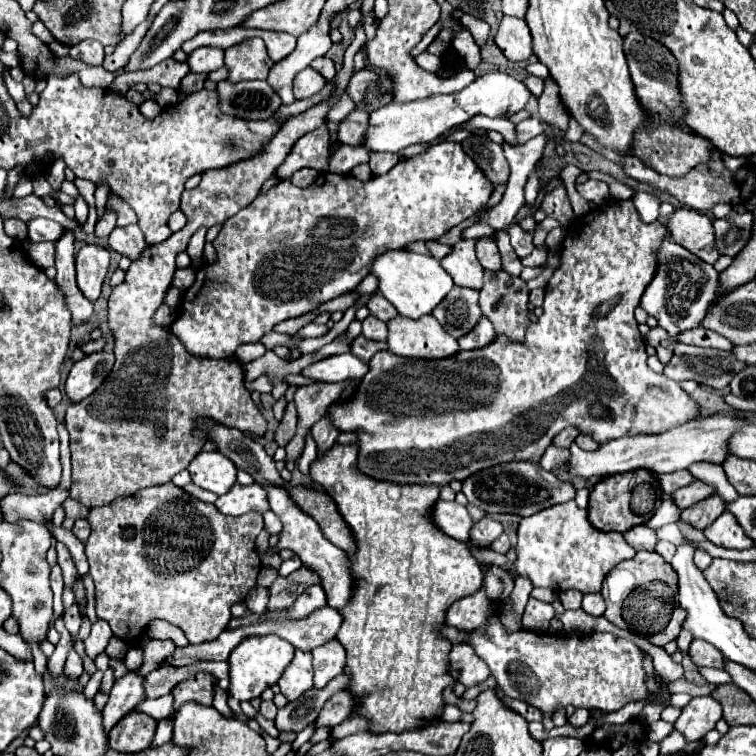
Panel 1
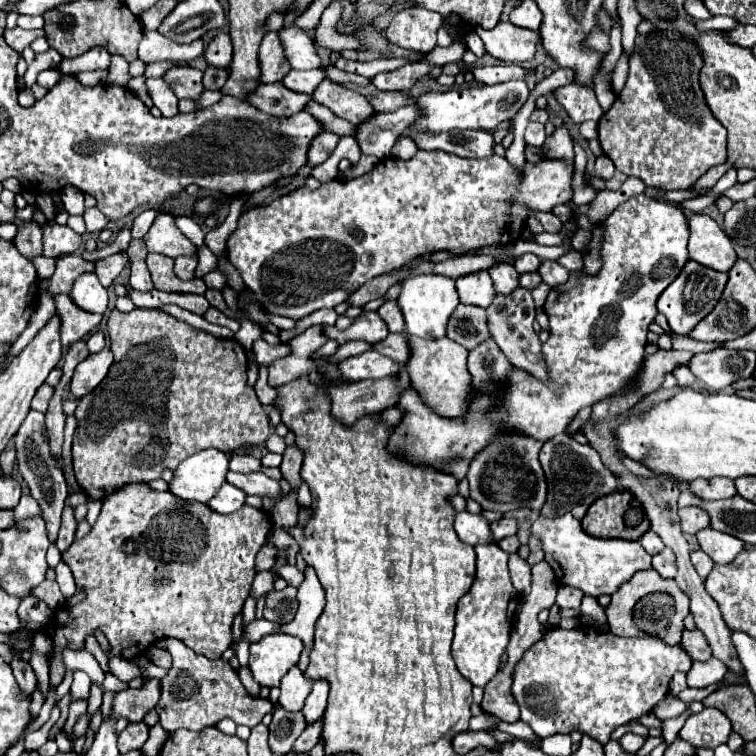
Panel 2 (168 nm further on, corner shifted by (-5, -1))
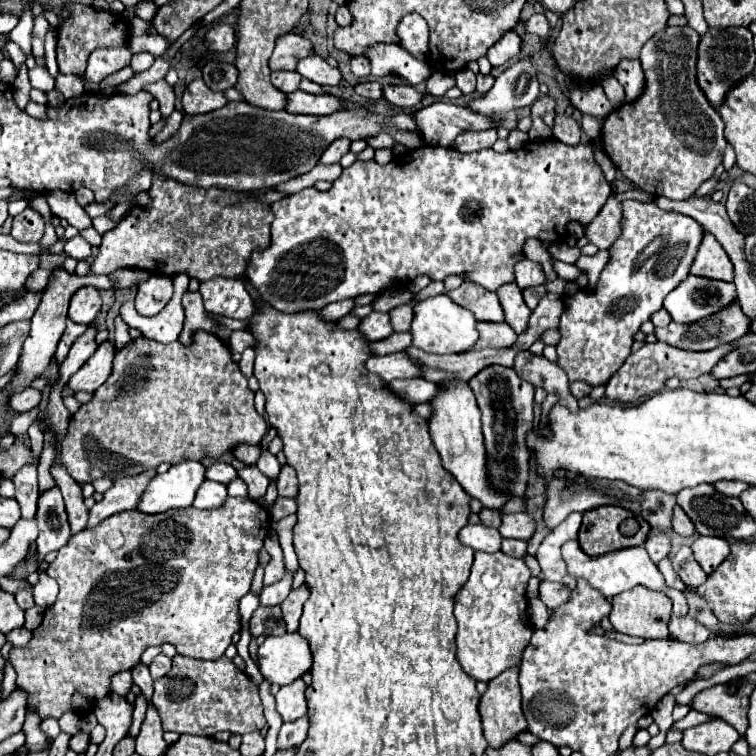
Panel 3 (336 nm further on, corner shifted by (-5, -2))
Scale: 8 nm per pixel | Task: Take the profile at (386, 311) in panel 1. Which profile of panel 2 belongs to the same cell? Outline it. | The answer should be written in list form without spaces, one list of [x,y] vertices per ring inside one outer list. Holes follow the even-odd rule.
[[[385,301],[379,311],[381,319],[387,323],[389,331],[391,333],[401,333],[405,329],[405,323],[403,323],[403,315],[401,315],[401,309],[397,307],[397,301]]]

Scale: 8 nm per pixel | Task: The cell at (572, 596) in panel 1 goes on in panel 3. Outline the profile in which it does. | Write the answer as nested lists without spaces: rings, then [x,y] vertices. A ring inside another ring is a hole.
[[[541,580],[539,582],[539,598],[547,608],[557,608],[563,602],[569,600],[571,590],[559,582],[549,582],[549,580]]]

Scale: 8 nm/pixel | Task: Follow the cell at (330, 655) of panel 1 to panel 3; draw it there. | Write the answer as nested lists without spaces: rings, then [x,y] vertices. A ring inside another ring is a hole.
[[[307,716],[295,720],[295,722],[285,722],[279,730],[279,738],[277,738],[277,750],[291,750],[291,748],[297,748],[305,736],[307,736],[307,728],[309,728],[309,722],[307,722]]]

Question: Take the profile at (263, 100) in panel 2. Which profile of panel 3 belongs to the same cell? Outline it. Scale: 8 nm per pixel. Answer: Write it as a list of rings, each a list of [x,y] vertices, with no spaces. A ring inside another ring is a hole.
[[[293,92],[287,96],[287,112],[291,114],[313,114],[313,116],[327,116],[333,112],[343,110],[343,102],[335,96],[327,94],[307,94],[307,92]]]

